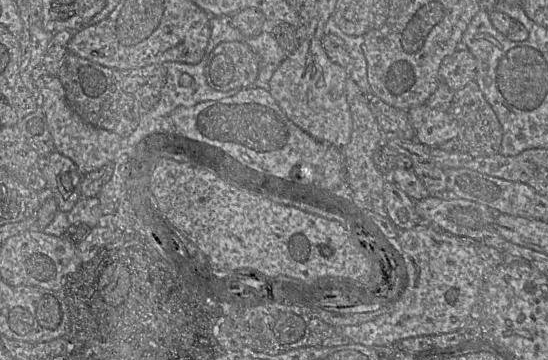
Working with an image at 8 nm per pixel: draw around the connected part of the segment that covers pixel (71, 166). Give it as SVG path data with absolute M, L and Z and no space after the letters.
M57 151L39 155L38 166L58 209L68 213L81 198L83 174L71 159Z

